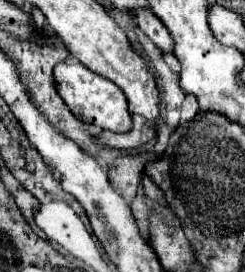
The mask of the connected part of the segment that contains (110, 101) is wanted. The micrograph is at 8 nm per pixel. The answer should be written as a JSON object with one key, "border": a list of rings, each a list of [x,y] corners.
{"border":[[[80,62],[56,64],[54,82],[56,82],[58,94],[62,96],[62,100],[70,108],[70,112],[76,118],[80,118],[82,122],[92,124],[102,130],[110,130],[110,132],[128,132],[132,128],[132,118],[128,112],[126,96],[122,94],[122,90],[114,82],[104,80],[102,76],[84,68]]]}

